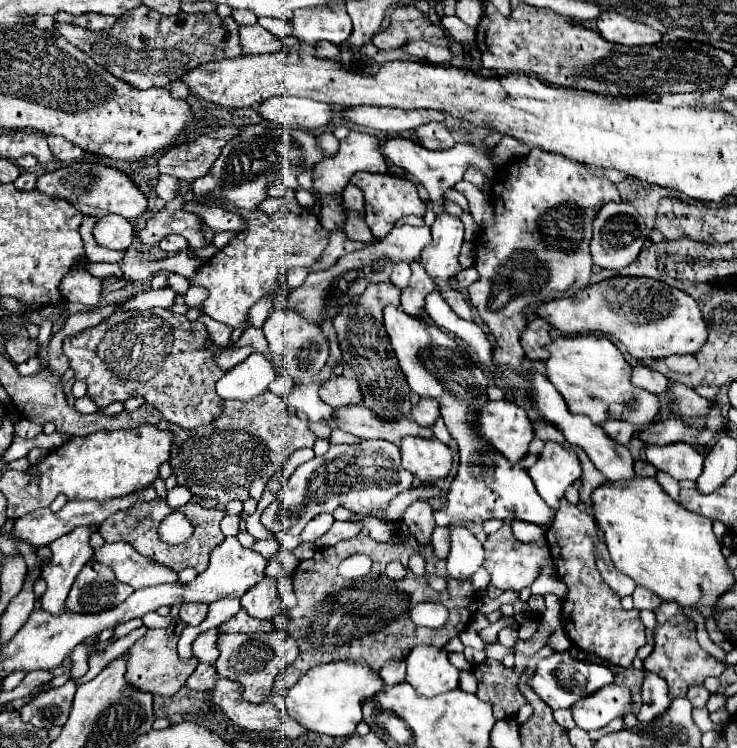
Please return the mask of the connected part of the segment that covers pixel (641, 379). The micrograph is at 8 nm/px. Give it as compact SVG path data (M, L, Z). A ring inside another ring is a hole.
M634 365L630 371L630 381L640 387L646 389L650 393L666 393L668 391L668 379L662 373L656 373L652 369L646 369L642 365Z

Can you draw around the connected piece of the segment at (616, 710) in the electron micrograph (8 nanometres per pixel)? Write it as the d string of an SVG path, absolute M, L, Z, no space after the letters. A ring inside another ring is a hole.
M610 683L610 687L598 689L594 695L580 699L572 707L572 715L578 727L584 731L602 729L614 719L622 719L634 707L632 693L626 685Z

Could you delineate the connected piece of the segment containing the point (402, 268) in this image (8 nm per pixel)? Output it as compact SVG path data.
M401 261L400 263L396 263L394 265L394 271L392 271L392 275L390 275L390 281L400 289L400 291L404 291L406 287L408 287L408 281L410 281L411 268L410 263Z

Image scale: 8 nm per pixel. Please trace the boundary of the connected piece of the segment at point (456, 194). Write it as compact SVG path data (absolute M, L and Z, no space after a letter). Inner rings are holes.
M450 187L450 189L446 189L446 191L444 191L444 201L452 201L452 203L460 205L464 213L470 213L470 207L468 207L466 197L464 197L458 189L454 189L454 187Z

